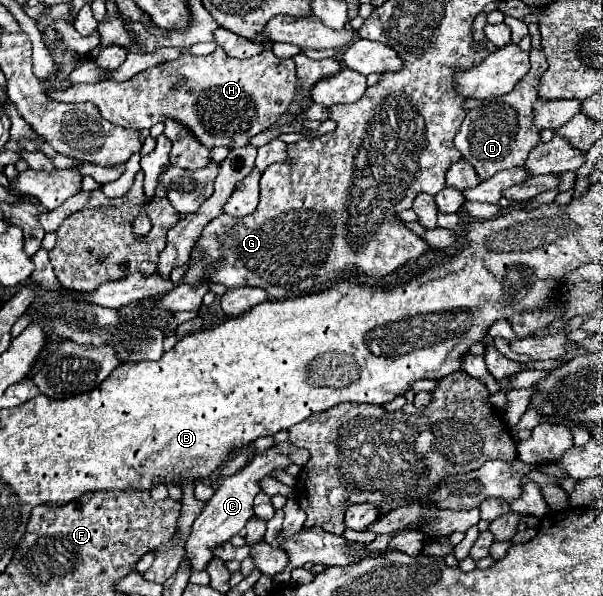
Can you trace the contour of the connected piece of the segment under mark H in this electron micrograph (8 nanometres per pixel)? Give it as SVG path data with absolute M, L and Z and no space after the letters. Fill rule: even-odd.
M263 50L247 60L229 58L225 52L213 52L209 56L181 54L177 60L147 68L127 82L101 80L95 84L73 84L65 90L49 90L47 98L51 102L93 102L105 120L135 130L151 128L165 118L177 118L177 122L189 126L197 140L209 148L239 148L255 134L271 128L299 92L295 62ZM179 74L185 76L185 84L173 90Z

